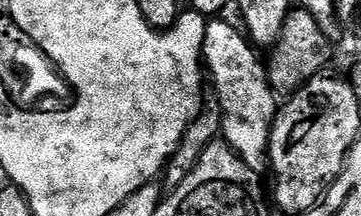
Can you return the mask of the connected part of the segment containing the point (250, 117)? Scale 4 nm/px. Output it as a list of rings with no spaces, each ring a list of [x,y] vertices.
[[[213,18],[206,23],[201,51],[208,79],[209,76],[213,79],[213,88],[217,91],[215,103],[221,108],[221,136],[251,170],[261,174],[269,168],[269,139],[279,100],[269,84],[262,57],[261,60],[257,57],[258,49],[238,25],[237,29],[221,19],[225,18]]]

